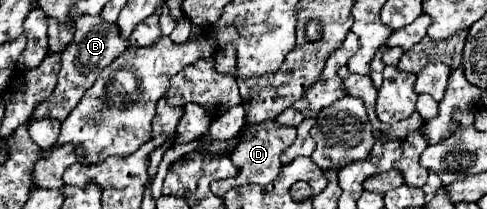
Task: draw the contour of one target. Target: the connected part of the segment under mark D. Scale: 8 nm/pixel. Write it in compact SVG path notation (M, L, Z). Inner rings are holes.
M266 120L262 124L256 124L256 126L246 126L240 134L240 142L238 146L234 148L234 152L230 154L230 158L234 160L234 164L240 168L238 176L234 176L234 188L242 186L242 184L260 184L260 186L266 186L270 184L282 164L280 164L280 154L292 146L292 142L296 140L296 128L292 126L280 126L276 120Z

